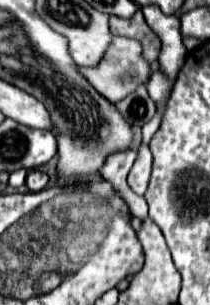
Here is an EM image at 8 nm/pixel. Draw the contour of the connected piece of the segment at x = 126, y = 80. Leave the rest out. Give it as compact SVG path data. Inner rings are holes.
M113 37L113 45L109 45L107 55L101 59L101 65L93 65L89 69L77 67L77 71L97 89L97 93L101 93L113 105L125 99L129 93L133 93L137 85L145 85L151 75L149 63L141 55L141 43L135 39L125 39L125 37Z

